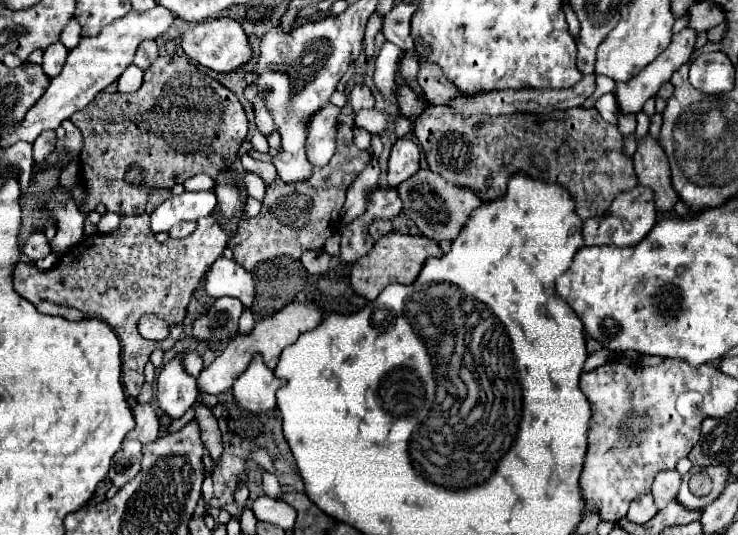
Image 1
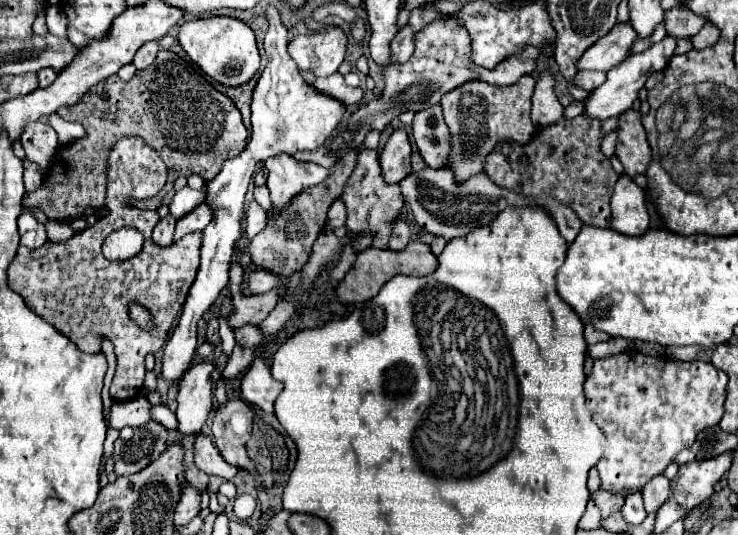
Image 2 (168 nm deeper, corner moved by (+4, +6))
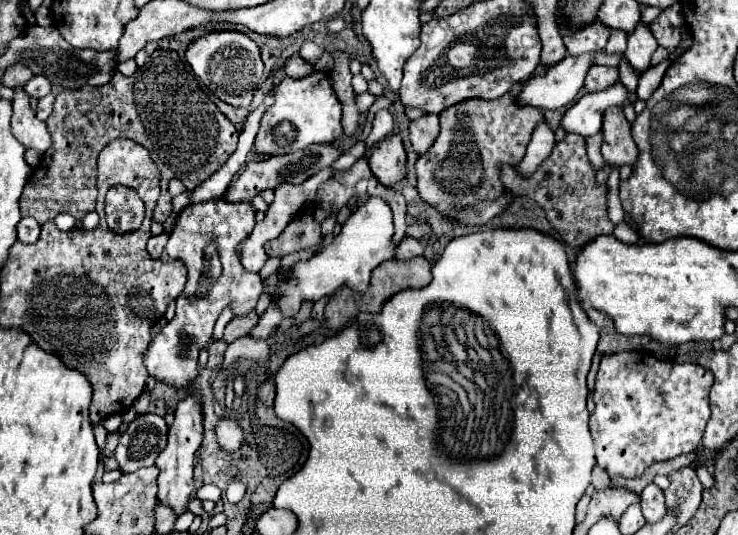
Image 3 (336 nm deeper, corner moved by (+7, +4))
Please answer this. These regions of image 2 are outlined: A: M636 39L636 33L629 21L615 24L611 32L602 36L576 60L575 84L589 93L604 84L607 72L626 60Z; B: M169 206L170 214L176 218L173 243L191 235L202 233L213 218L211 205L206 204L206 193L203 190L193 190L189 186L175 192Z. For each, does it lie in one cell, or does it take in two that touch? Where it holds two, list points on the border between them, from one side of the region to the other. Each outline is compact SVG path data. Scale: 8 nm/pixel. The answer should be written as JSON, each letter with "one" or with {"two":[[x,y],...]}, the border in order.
{"A":{"two":[[577,71],[597,69],[603,70],[606,73]]},"B":{"two":[[204,201],[182,215],[177,221]]}}

